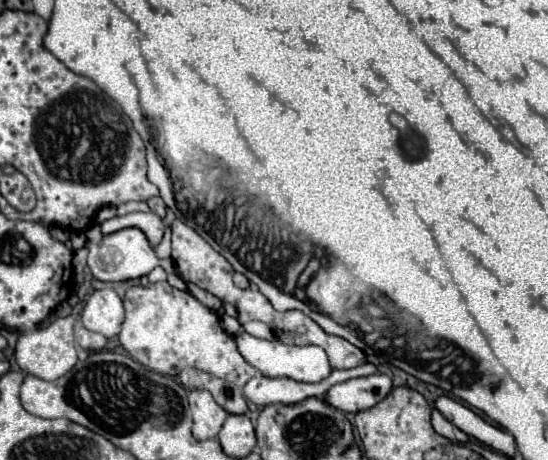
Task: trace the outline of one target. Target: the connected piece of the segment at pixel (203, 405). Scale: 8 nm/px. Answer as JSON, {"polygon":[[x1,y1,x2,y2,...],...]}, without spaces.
{"polygon":[[192,390,188,394,188,402,194,418,194,426,192,426,194,438,196,440,216,438,228,414,214,402,208,390]]}

